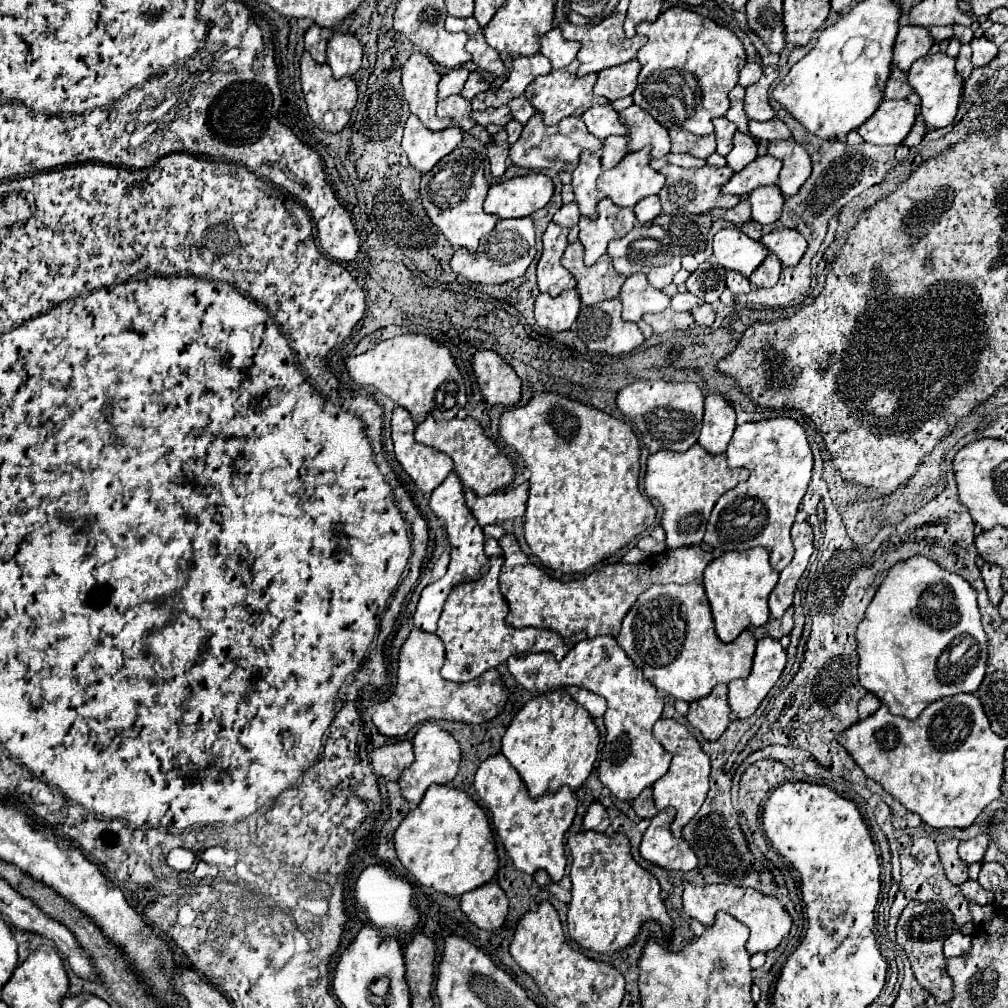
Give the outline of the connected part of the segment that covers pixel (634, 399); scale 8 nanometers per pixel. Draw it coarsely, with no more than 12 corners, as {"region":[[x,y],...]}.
{"region":[[640,380],[618,392],[650,454],[696,444],[694,382]]}

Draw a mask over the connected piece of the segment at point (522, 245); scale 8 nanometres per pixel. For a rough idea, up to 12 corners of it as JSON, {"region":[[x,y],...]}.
{"region":[[532,218],[498,220],[476,252],[450,266],[476,284],[526,272],[536,244]]}

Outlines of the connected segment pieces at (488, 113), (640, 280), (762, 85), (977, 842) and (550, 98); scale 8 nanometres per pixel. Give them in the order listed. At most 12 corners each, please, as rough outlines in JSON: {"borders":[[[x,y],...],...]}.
{"borders":[[[508,106],[472,112],[482,126],[506,126],[512,120]],[[642,272],[632,274],[620,290],[622,318],[664,312],[670,298],[652,288]],[[766,66],[762,78],[746,88],[744,110],[752,120],[774,118],[768,88],[778,66]],[[980,834],[958,846],[964,862],[982,862],[988,836]],[[580,62],[538,76],[524,96],[546,126],[594,104],[596,74],[578,78]]]}

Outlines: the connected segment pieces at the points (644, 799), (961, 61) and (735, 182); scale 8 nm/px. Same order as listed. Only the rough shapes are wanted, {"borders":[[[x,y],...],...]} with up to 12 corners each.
{"borders":[[[652,788],[632,802],[640,818],[654,818],[658,810],[652,802]],[[962,44],[956,58],[956,70],[968,80],[972,68],[970,46]],[[758,156],[720,192],[746,196],[776,184],[780,160]]]}

